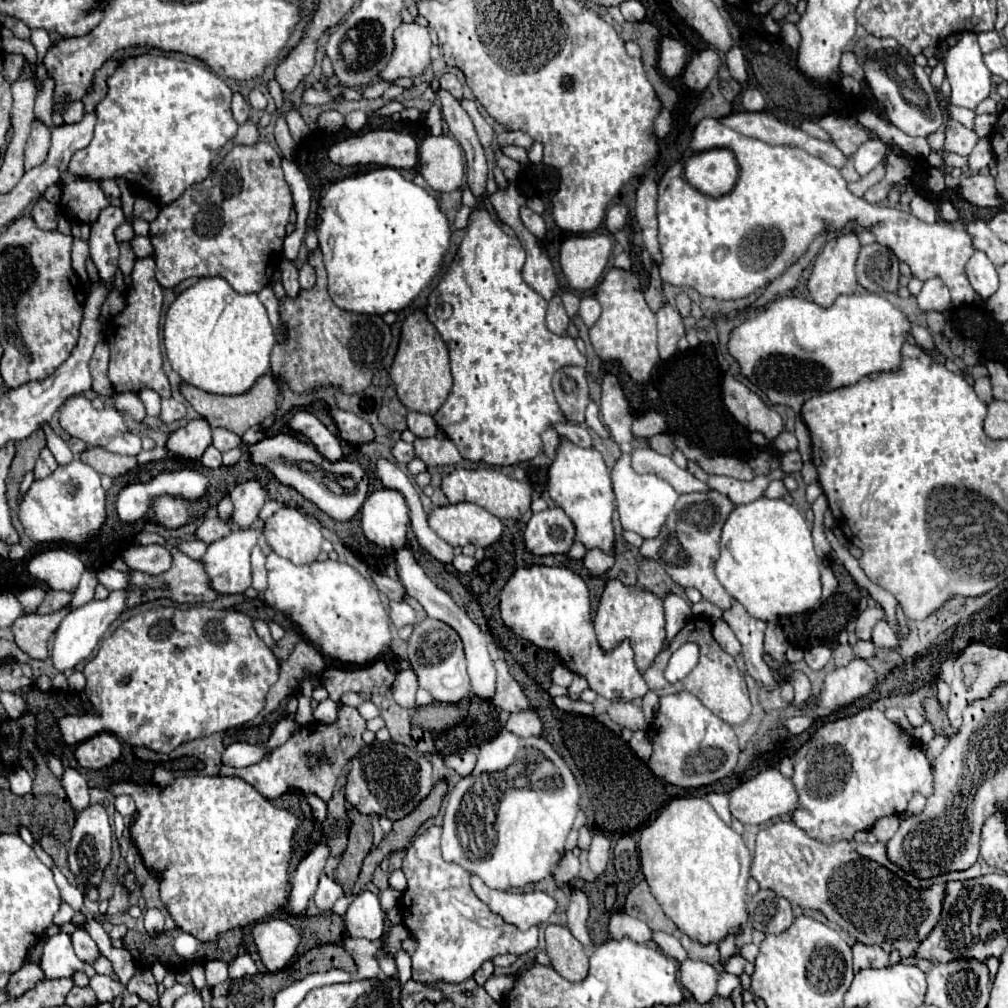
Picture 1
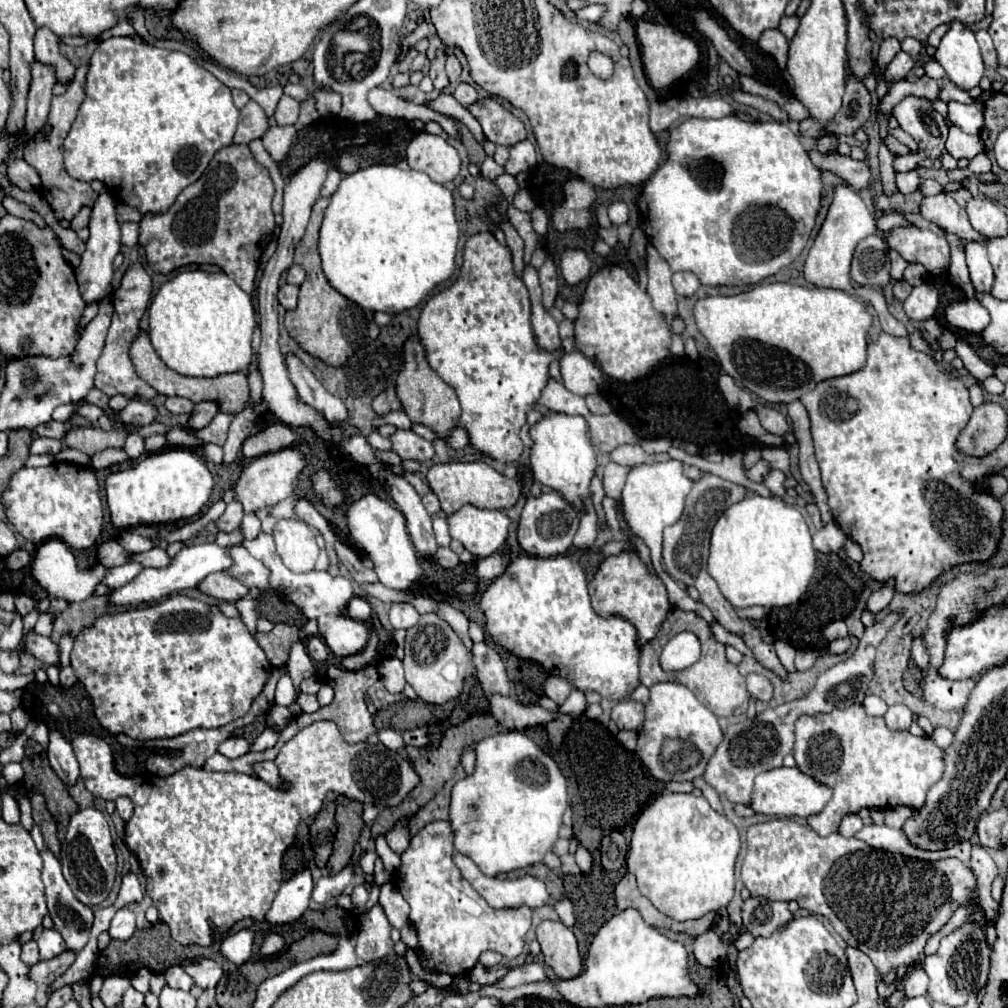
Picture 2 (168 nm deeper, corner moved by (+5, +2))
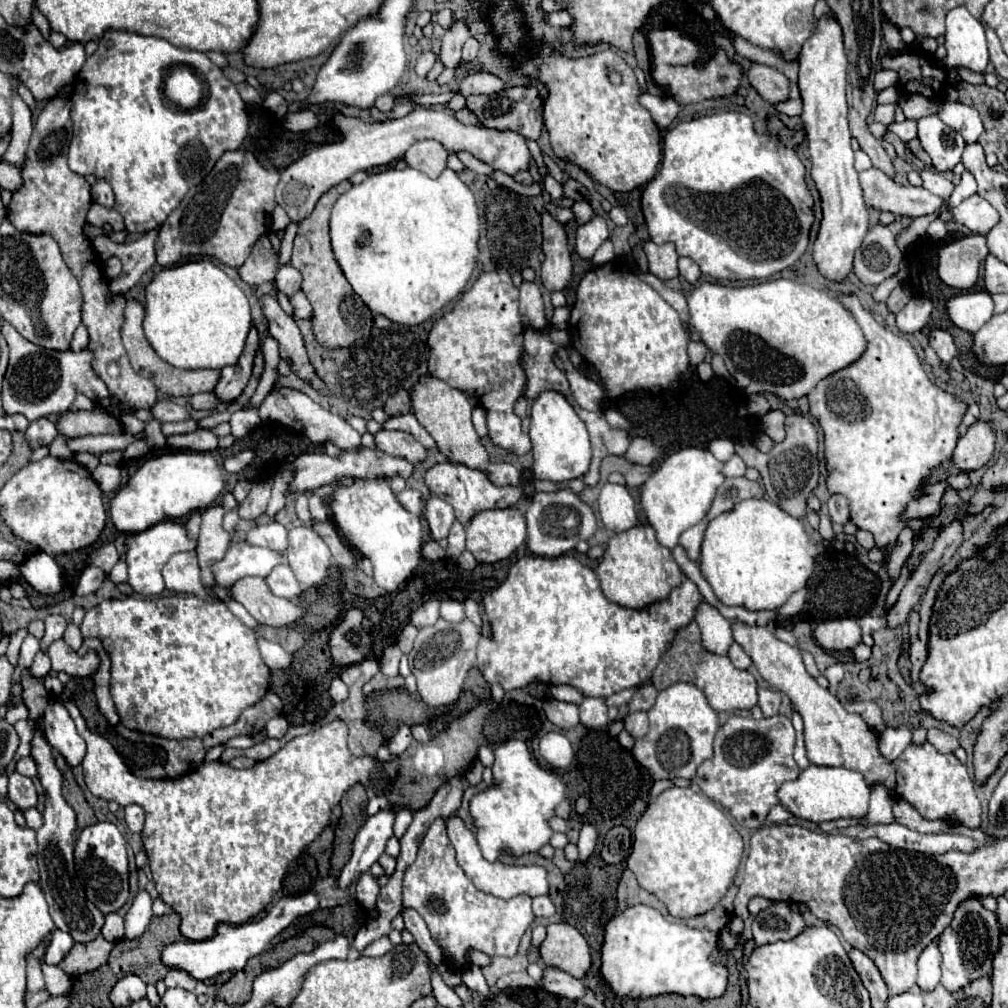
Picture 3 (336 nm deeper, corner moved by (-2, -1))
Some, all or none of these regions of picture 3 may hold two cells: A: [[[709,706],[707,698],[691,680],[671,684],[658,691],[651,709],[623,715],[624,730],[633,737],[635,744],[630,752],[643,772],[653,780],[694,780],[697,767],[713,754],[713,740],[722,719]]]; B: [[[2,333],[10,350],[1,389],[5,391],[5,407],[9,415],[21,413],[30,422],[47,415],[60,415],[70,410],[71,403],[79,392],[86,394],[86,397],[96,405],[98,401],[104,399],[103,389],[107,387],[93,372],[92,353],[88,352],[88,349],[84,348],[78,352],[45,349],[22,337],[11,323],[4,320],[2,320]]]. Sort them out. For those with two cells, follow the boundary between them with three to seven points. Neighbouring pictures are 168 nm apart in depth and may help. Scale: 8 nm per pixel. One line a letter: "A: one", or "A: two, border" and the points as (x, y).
A: two, border (646, 712), (647, 732), (636, 739)
B: one

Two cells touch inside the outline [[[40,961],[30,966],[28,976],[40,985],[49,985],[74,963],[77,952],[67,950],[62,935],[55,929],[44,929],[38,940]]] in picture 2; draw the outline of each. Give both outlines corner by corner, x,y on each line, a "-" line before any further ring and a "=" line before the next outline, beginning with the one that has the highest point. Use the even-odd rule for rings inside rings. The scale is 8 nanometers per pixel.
44,929
37,943
38,948
40,948
40,959
43,961
51,960
51,958
67,951
66,943
64,943
62,935
55,929
=
67,950
59,956
51,958
51,960
43,961
42,959
30,966
28,976
40,985
49,985
56,980
56,978
62,976
64,972
68,971
68,968
74,963
77,952
71,952

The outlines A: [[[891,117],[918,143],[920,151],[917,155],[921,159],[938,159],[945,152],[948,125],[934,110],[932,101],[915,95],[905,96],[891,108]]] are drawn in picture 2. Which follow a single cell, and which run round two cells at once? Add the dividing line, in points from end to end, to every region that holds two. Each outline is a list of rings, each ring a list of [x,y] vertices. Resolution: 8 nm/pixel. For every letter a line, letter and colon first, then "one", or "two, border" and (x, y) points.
A: one

